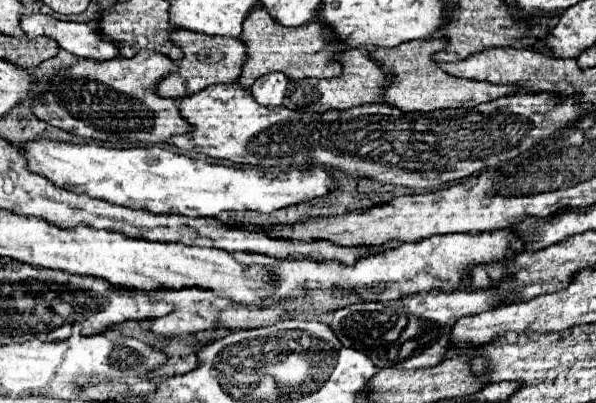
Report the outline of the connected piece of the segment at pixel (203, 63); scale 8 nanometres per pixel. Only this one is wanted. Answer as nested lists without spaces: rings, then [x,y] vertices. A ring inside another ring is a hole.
[[[178,29],[172,33],[172,41],[182,47],[184,59],[178,63],[178,71],[168,75],[164,81],[160,81],[156,93],[162,97],[182,99],[184,95],[194,95],[200,89],[206,89],[208,85],[216,83],[234,83],[240,79],[242,65],[246,61],[246,45],[242,39],[216,39],[204,33],[194,33],[188,29]]]

